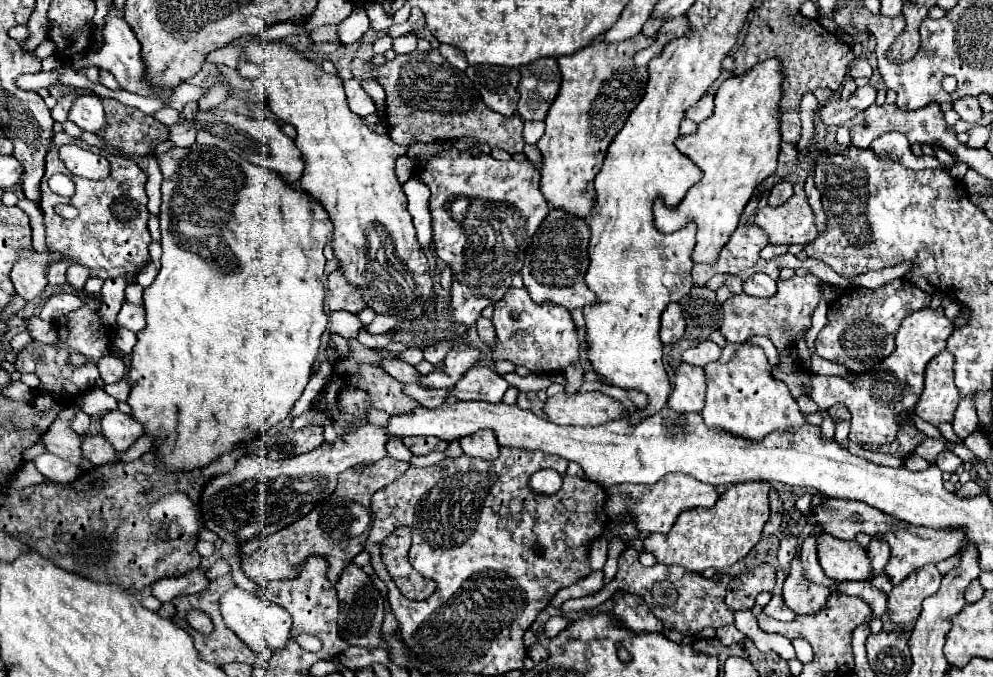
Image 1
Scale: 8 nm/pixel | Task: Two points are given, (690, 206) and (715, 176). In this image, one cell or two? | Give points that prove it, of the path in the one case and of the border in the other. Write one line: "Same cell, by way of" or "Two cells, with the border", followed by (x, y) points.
Same cell, by way of (701, 188)

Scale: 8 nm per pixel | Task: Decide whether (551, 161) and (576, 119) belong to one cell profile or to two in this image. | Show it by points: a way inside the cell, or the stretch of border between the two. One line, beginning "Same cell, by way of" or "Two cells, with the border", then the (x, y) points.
Same cell, by way of (552, 162), (572, 156)

